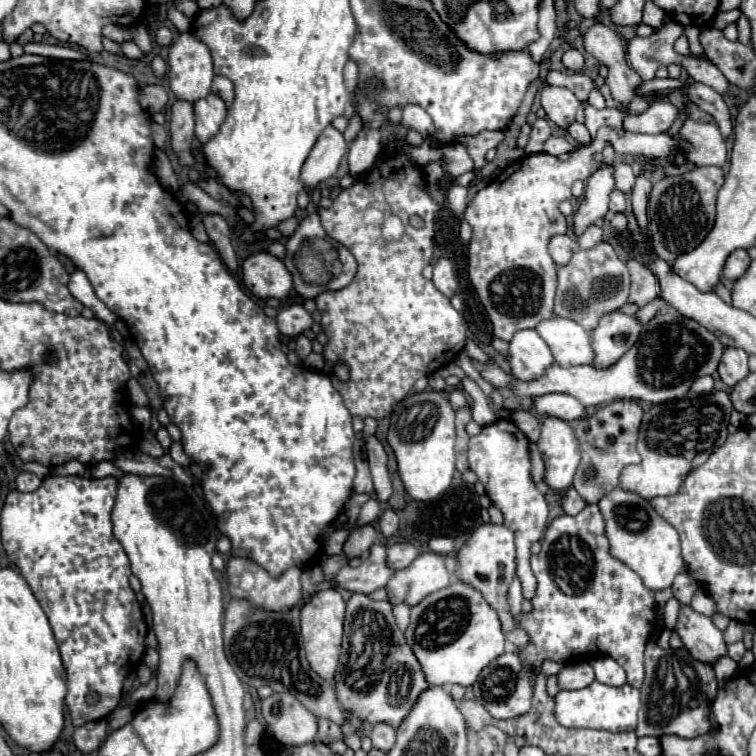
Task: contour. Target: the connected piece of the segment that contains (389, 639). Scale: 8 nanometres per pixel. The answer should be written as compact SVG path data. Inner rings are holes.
M352 594L346 606L344 642L334 682L340 706L360 724L374 726L384 722L398 728L410 714L410 708L428 684L414 652L394 622L390 602L376 602L366 594Z

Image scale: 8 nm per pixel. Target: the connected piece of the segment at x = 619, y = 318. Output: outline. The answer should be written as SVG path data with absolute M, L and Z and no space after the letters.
M608 312L600 318L600 324L592 332L592 348L594 348L594 366L610 368L616 364L638 340L640 322L634 316Z

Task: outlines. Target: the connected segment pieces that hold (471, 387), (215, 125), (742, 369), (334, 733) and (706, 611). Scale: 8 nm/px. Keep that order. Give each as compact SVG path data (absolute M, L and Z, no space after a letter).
M464 378L462 380L462 386L464 386L464 392L472 398L472 416L474 420L480 424L480 426L490 426L496 422L496 416L492 412L492 408L488 406L486 402L486 396L484 392L478 388L478 384L472 380L472 378Z
M208 94L206 98L194 104L194 118L196 118L196 138L206 144L214 138L220 130L220 124L226 118L226 104L220 96Z
M726 348L726 352L722 354L720 366L718 366L718 374L720 380L726 386L736 386L740 380L744 380L748 376L748 354L740 348Z
M318 720L318 726L320 726L318 736L320 736L320 740L324 744L330 744L334 740L342 740L342 732L340 732L340 726L338 724L334 724L330 720Z
M702 588L694 594L690 606L692 606L696 612L704 614L704 616L714 616L714 614L716 614L716 604L714 604L712 596L710 596L706 590L702 590Z

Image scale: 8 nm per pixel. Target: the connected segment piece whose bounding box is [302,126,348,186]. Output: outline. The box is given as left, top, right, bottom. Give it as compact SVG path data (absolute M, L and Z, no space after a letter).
M328 126L318 138L316 146L312 148L302 168L304 186L316 186L322 180L330 178L338 170L338 164L346 154L346 150L348 150L348 144L342 132L338 132L334 126Z

